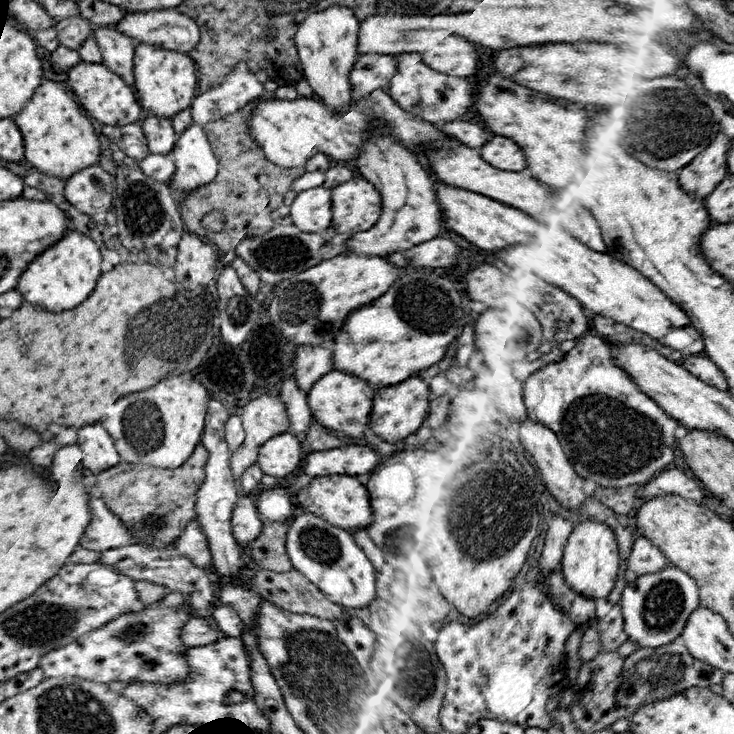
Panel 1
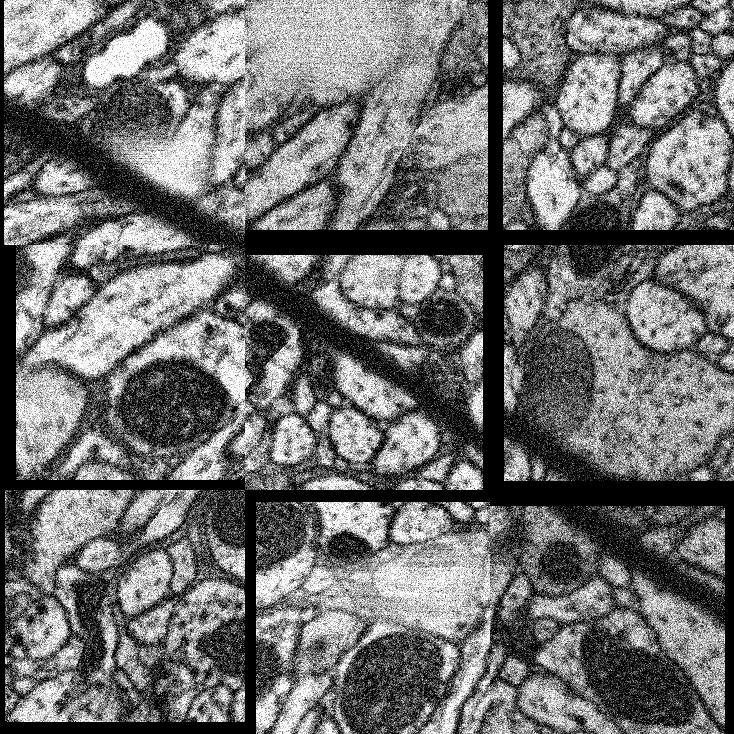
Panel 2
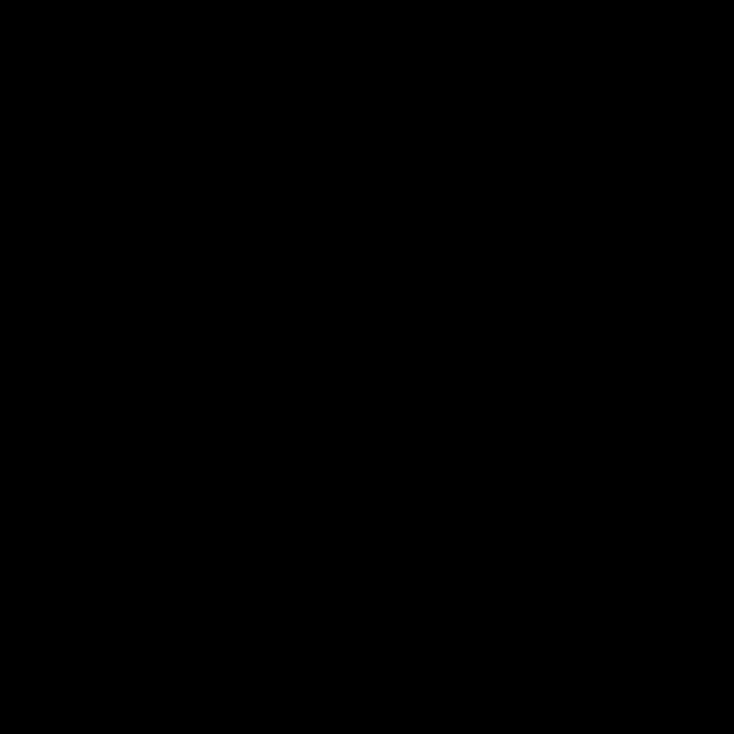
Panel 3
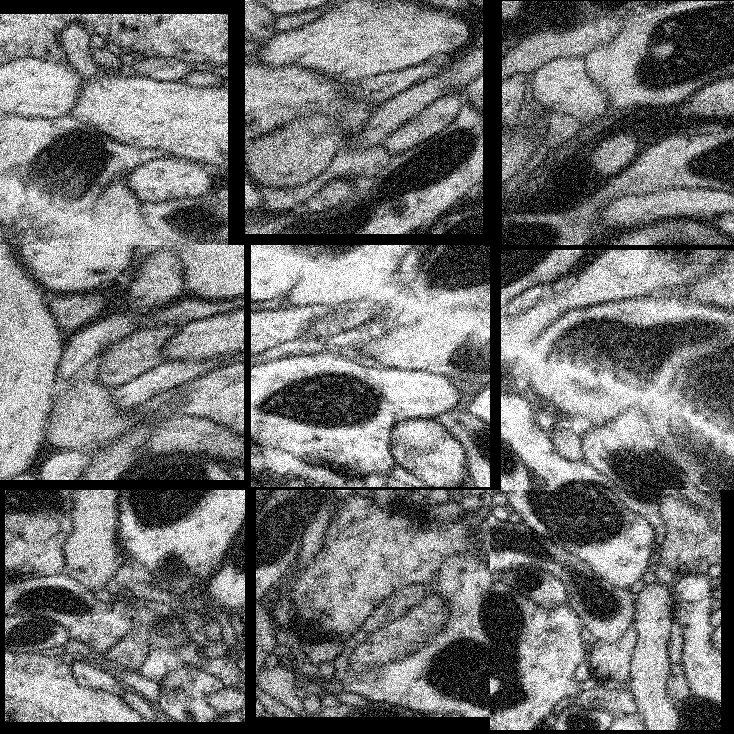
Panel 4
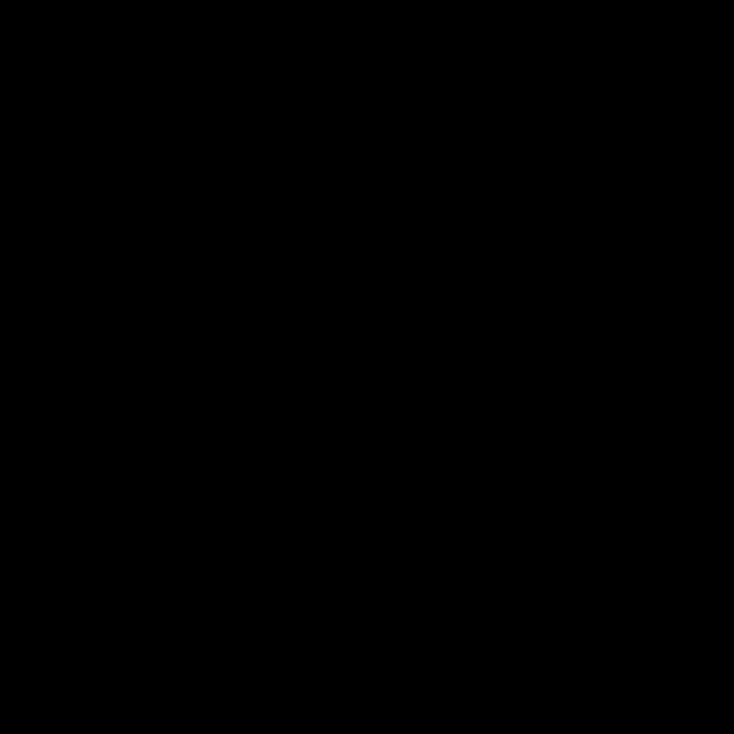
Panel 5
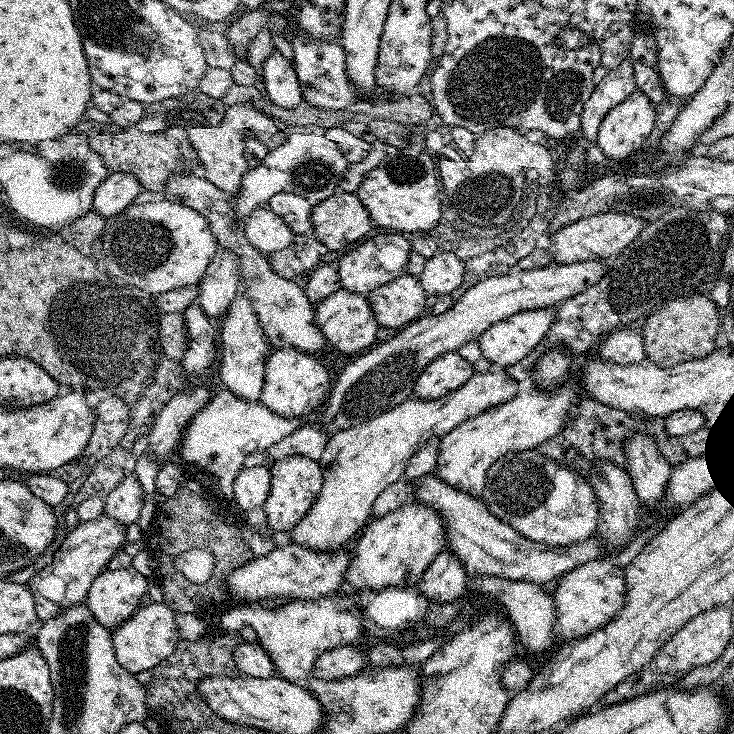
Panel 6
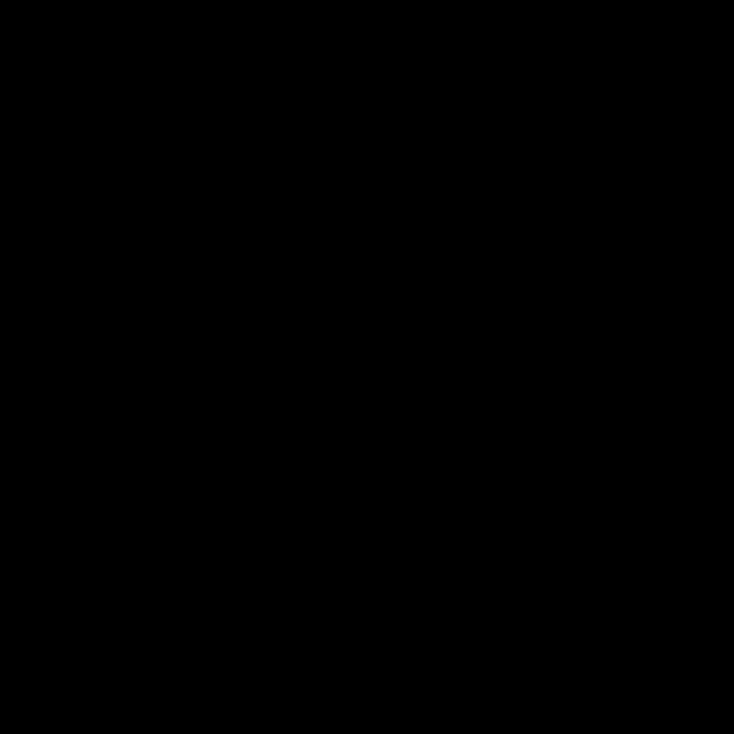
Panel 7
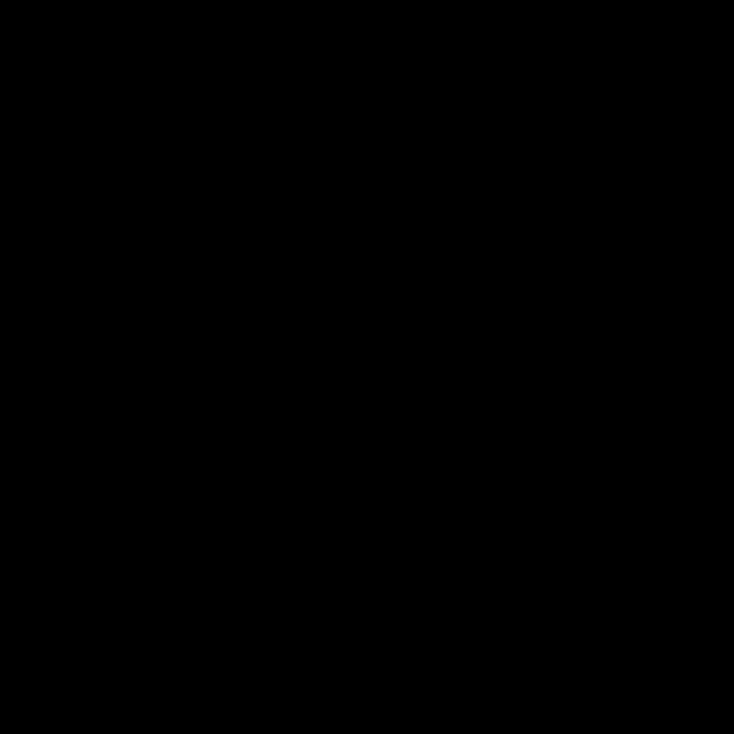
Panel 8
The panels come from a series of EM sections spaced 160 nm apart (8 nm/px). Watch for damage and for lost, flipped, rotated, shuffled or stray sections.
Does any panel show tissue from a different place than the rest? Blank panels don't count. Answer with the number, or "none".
4

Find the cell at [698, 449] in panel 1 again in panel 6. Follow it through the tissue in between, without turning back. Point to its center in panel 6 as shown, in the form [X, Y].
[681, 333]

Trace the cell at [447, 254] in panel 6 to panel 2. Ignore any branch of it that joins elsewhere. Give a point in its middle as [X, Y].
[293, 443]

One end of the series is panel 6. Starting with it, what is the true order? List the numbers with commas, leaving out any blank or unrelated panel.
6, 2, 1

